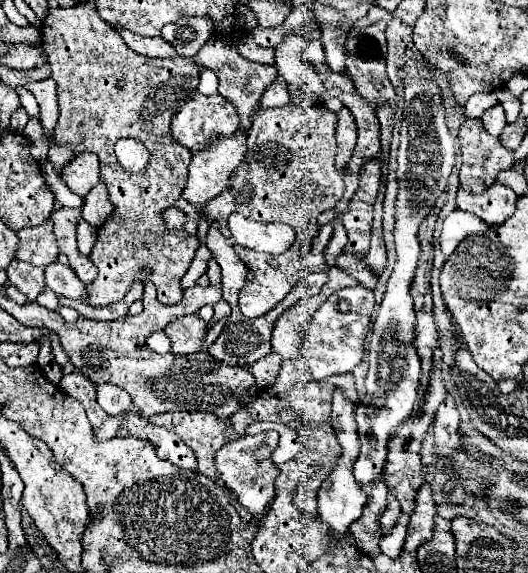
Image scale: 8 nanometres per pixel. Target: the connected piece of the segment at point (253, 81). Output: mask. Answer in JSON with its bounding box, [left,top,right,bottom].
[195,39,277,131]

